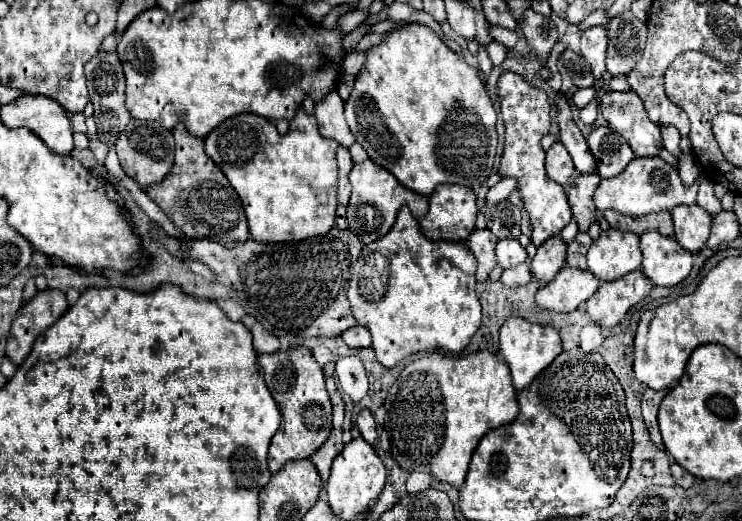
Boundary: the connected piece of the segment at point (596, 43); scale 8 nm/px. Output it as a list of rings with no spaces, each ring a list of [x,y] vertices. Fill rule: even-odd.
[[[593,26],[581,32],[581,54],[593,68],[595,80],[605,72],[605,50],[607,50],[607,30],[603,26]]]

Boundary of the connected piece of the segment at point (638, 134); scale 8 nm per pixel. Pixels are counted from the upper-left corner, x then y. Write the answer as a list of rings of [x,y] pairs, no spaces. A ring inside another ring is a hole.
[[[633,90],[609,92],[599,104],[607,124],[629,142],[635,156],[659,154],[663,148],[661,130],[649,120],[641,98]]]

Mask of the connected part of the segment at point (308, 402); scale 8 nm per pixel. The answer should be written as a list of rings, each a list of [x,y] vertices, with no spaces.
[[[289,348],[273,354],[261,354],[259,366],[265,376],[265,384],[275,398],[281,412],[281,426],[275,432],[269,446],[269,470],[277,474],[279,468],[289,460],[309,458],[331,432],[331,400],[325,390],[323,368],[315,362],[309,348]]]

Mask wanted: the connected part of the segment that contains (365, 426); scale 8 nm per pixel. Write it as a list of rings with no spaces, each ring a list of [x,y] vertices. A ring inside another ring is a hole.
[[[361,410],[359,418],[357,418],[357,428],[359,428],[363,440],[373,446],[375,440],[377,440],[377,434],[375,434],[375,420],[373,420],[369,410]]]

